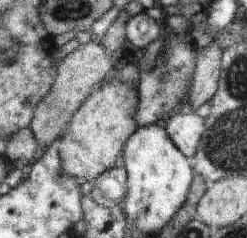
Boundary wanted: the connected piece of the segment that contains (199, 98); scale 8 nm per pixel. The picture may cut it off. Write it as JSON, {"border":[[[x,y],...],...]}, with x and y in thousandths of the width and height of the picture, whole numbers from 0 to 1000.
{"border":[[[858,164],[794,256],[794,307],[769,374],[769,441],[785,466],[850,424],[879,378],[903,206]]]}

